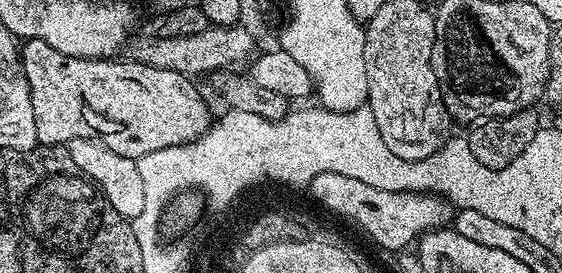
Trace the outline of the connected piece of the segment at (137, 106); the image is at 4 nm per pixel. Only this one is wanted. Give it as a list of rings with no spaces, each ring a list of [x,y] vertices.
[[[26,38],[19,50],[21,76],[29,87],[33,105],[33,127],[37,129],[39,145],[62,145],[68,141],[99,140],[117,155],[140,158],[149,151],[177,147],[202,137],[213,124],[196,83],[190,76],[175,70],[147,66],[130,59],[100,59],[98,57],[66,57],[41,39]]]

